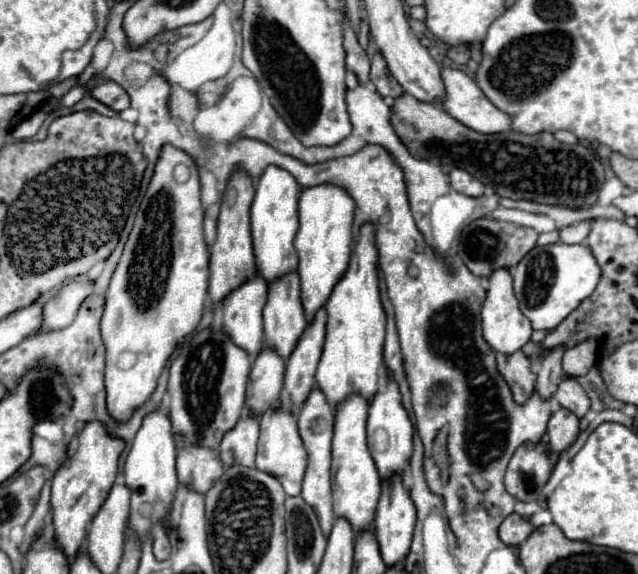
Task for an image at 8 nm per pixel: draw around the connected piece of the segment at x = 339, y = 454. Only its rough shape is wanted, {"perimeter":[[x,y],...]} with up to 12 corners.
{"perimeter":[[368,404],[336,408],[334,516],[370,530],[380,476],[366,446]]}

